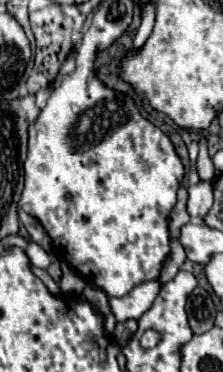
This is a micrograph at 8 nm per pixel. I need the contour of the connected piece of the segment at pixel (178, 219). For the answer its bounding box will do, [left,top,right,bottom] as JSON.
[170,187,190,237]

